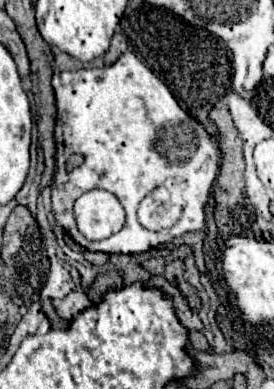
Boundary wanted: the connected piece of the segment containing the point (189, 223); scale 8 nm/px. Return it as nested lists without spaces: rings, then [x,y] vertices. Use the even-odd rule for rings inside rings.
[[[124,52],[118,62],[114,62],[112,66],[104,66],[104,68],[92,68],[92,70],[74,70],[74,72],[56,72],[52,78],[52,88],[56,94],[56,104],[58,104],[58,116],[56,116],[56,174],[54,174],[54,182],[50,186],[52,190],[52,212],[56,218],[56,224],[66,230],[72,240],[76,244],[80,244],[86,250],[92,252],[106,252],[106,254],[138,254],[138,252],[148,252],[150,248],[158,248],[162,244],[172,242],[178,236],[184,236],[186,232],[196,232],[200,226],[204,226],[204,206],[208,202],[210,190],[214,186],[214,180],[218,176],[218,146],[214,144],[212,136],[208,134],[208,130],[194,120],[188,112],[184,112],[176,98],[172,96],[172,92],[166,88],[166,84],[154,76],[154,72],[136,58],[136,54],[132,52]],[[166,126],[174,126],[176,132],[172,132],[172,164],[168,162],[168,158],[164,154],[160,154],[154,144],[162,132],[162,128]],[[186,130],[194,130],[196,138],[194,138],[194,146],[190,148],[190,144],[186,144],[186,140],[182,136],[186,136]],[[72,154],[82,154],[84,162],[74,168],[72,172],[64,170],[66,164],[66,156]],[[212,160],[212,170],[206,170],[204,166],[210,164]],[[168,178],[176,178],[176,180],[184,180],[188,184],[188,196],[186,196],[186,204],[184,204],[184,212],[180,216],[180,220],[162,232],[150,232],[144,226],[140,226],[138,218],[136,218],[136,208],[140,204],[140,200],[144,196],[148,196],[154,188],[162,186]],[[94,188],[104,188],[108,192],[112,192],[114,196],[118,196],[118,200],[122,202],[124,210],[126,210],[126,226],[106,238],[106,240],[98,240],[98,242],[88,242],[74,224],[74,216],[72,216],[72,204],[74,200]]]

